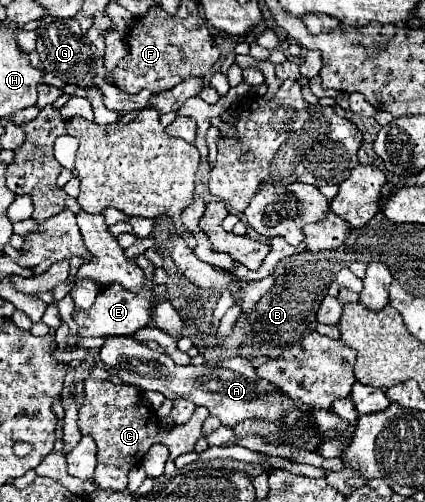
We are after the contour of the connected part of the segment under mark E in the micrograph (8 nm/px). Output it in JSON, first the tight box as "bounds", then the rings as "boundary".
{"bounds":[73,283,157,337],"boundary":[[[113,283],[105,289],[95,299],[95,305],[89,311],[77,313],[73,319],[79,325],[77,337],[113,337],[113,335],[133,335],[141,327],[145,327],[151,321],[153,305],[157,305],[157,293],[129,293],[121,285]]]}

